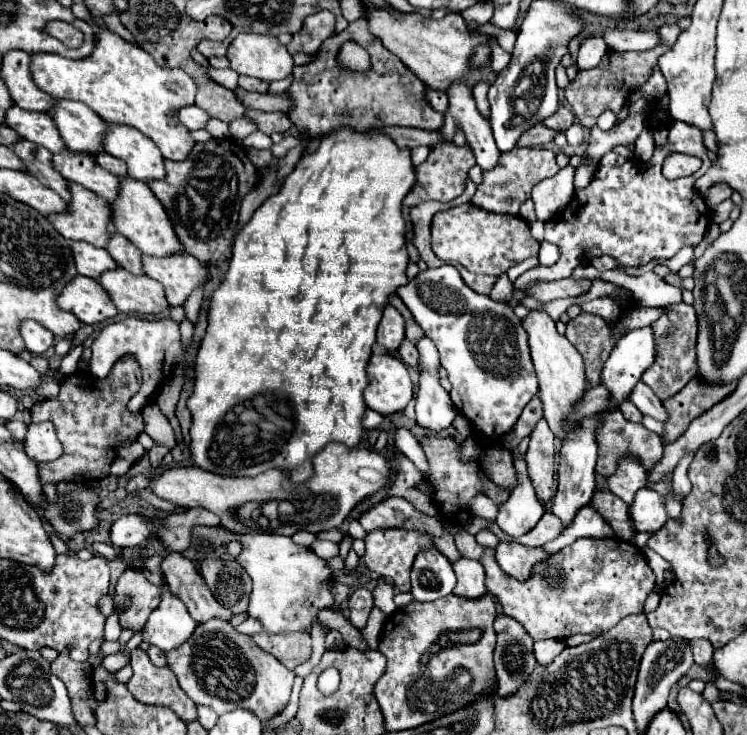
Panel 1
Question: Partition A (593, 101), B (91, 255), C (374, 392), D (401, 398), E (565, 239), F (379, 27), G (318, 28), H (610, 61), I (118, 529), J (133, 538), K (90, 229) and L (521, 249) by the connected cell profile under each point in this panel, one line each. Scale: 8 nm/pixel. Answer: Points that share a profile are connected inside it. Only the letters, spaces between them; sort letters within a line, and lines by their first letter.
A H
B
C D
E
F
G
I J
K
L

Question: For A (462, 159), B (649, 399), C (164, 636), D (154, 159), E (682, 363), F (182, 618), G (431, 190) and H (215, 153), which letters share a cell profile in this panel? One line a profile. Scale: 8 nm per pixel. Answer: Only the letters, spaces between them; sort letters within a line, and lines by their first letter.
A G
B
C F
D
E
H

